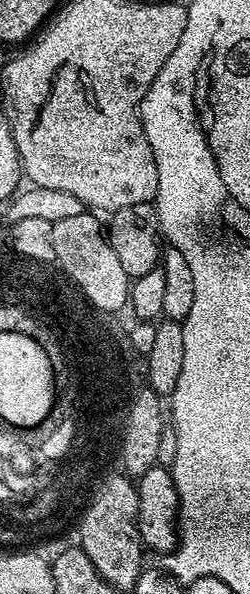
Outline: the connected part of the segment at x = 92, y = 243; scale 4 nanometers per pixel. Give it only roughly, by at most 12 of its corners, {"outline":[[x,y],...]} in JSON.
{"outline":[[95,214],[53,223],[54,253],[99,312],[130,280]]}

